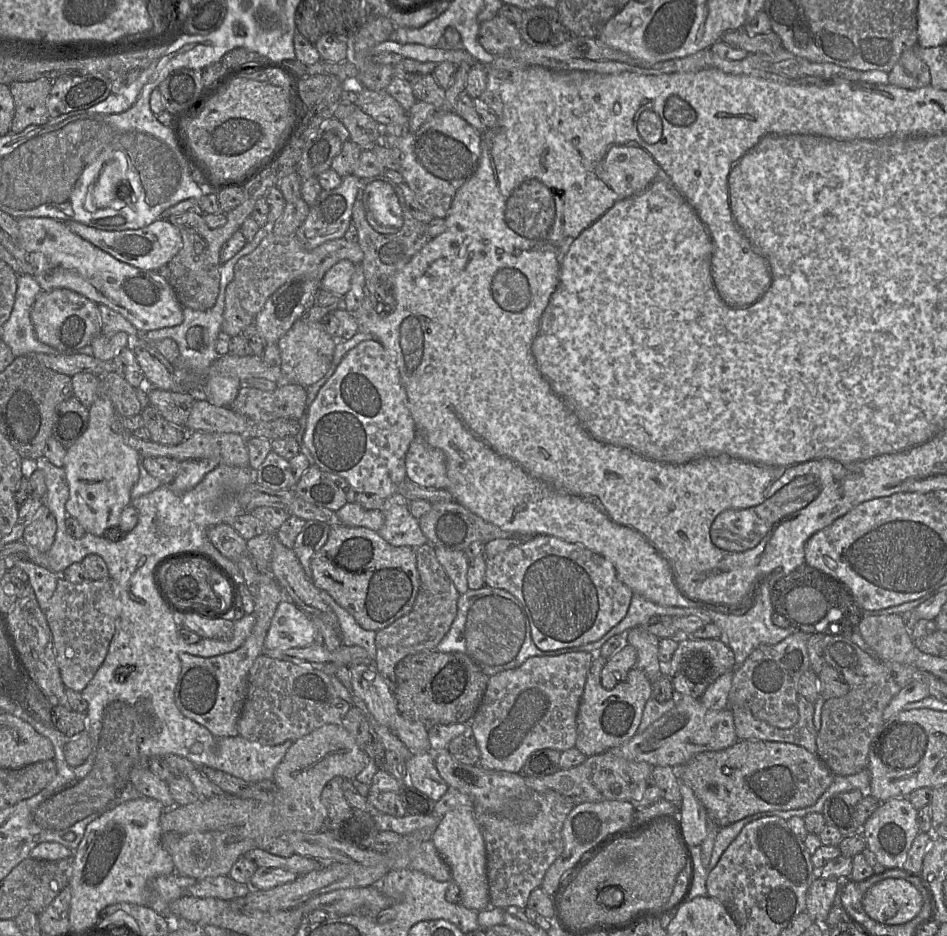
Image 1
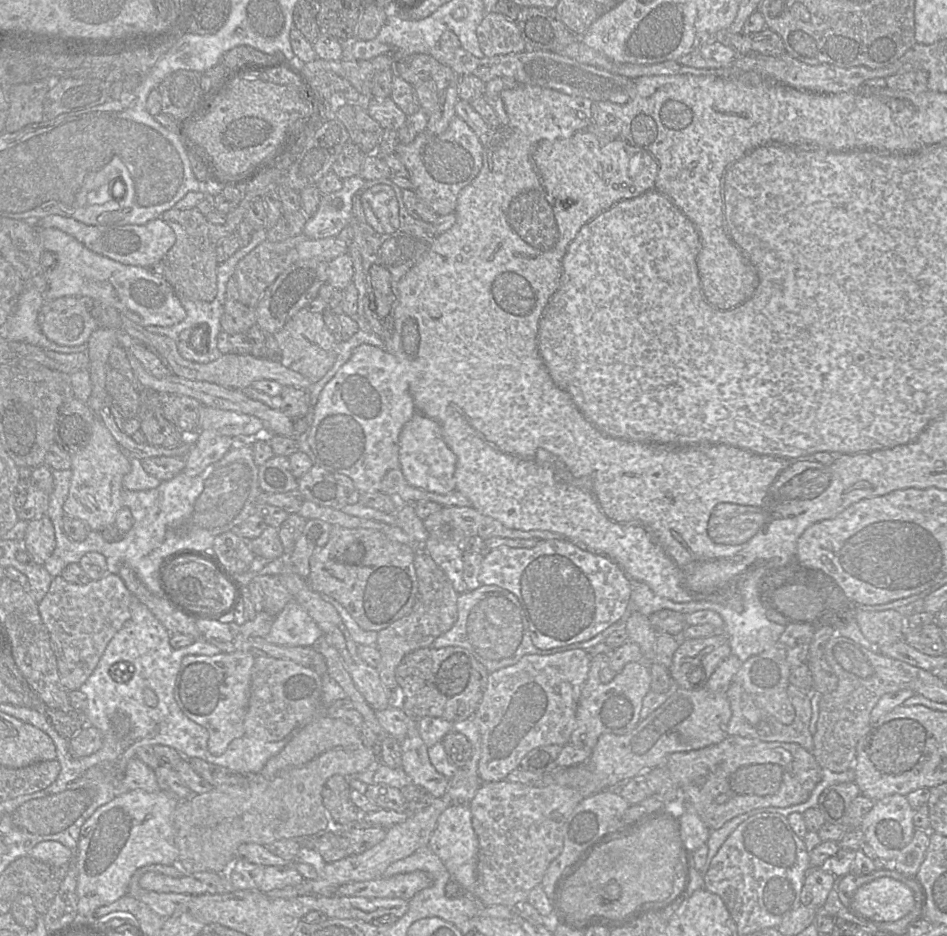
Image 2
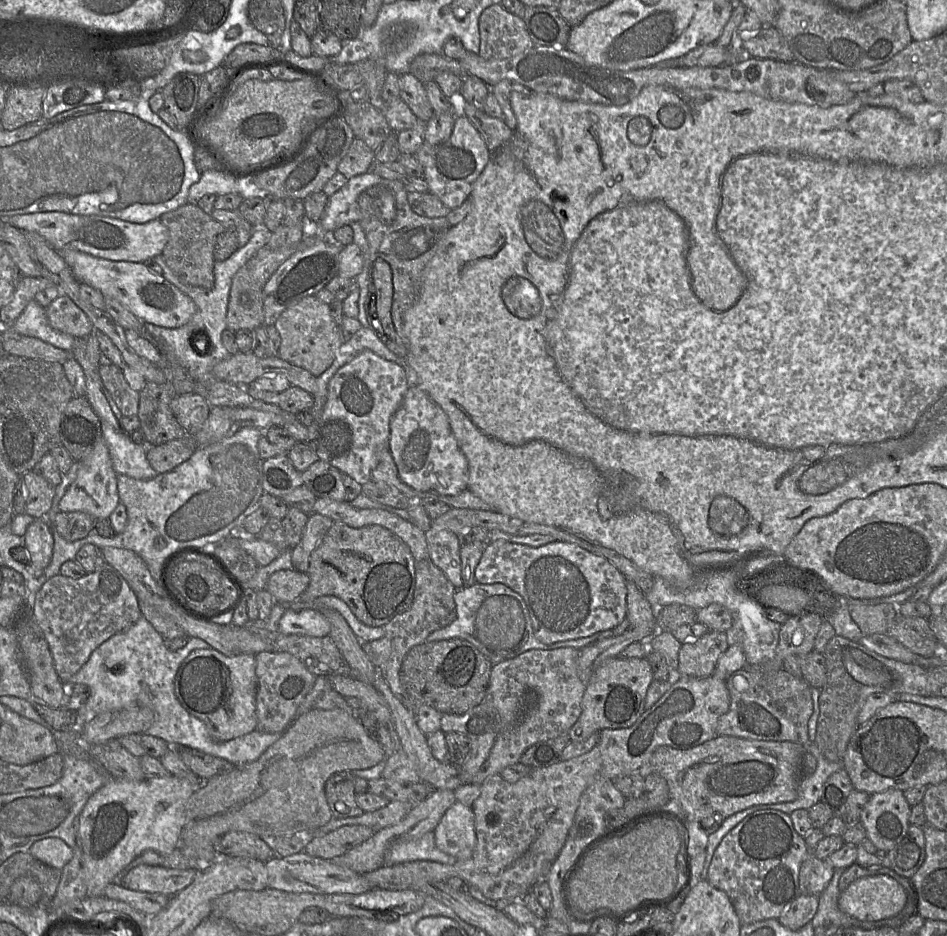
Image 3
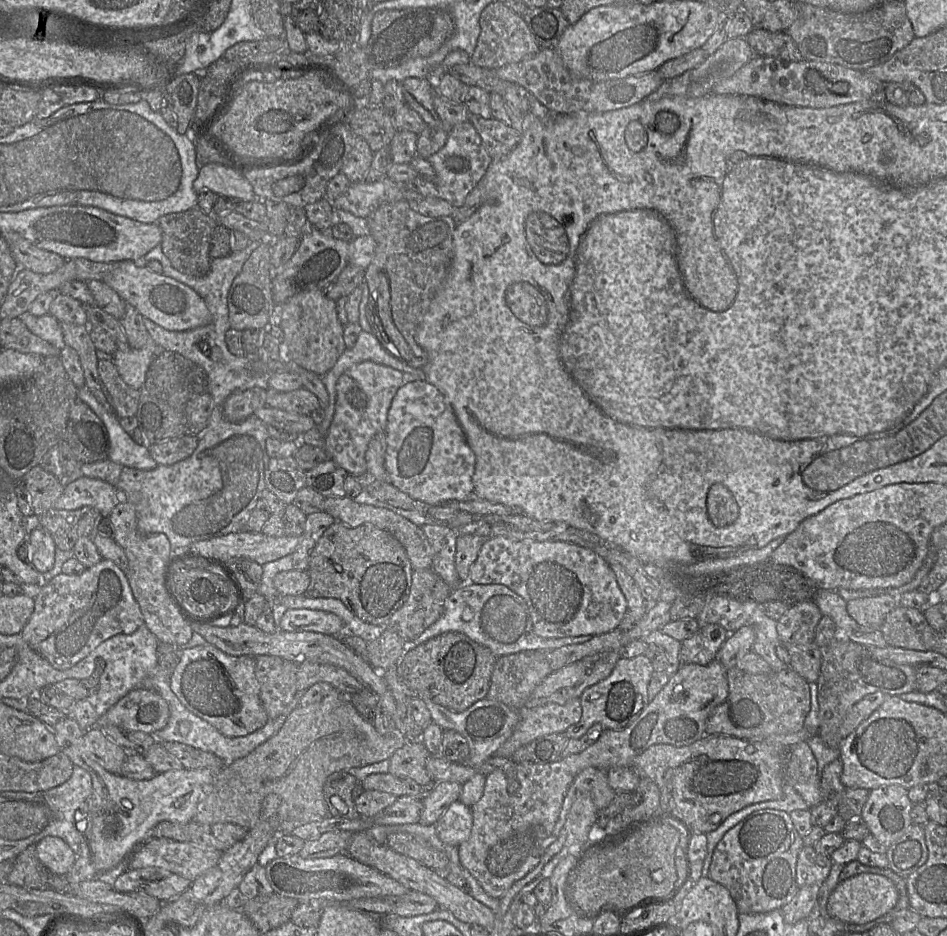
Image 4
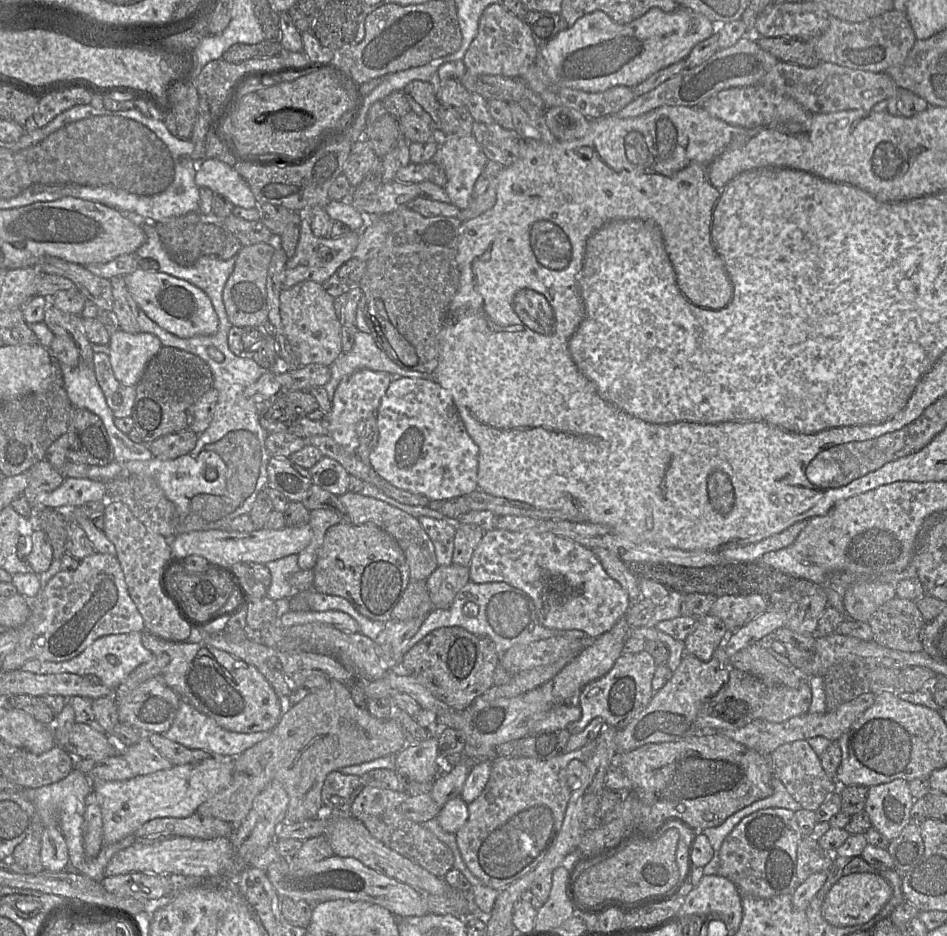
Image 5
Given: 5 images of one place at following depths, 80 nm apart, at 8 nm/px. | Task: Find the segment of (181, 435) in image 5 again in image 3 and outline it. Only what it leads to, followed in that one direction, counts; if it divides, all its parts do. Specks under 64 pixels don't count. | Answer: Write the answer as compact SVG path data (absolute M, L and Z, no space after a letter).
M185 435L180 439L148 446L147 459L151 467L158 474L162 474L187 461L196 449L197 444L194 436Z

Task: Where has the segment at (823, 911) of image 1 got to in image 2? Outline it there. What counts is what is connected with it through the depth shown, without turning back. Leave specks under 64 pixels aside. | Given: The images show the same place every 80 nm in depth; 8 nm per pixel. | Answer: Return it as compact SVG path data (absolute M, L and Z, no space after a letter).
M811 865L806 871L801 889L801 904L816 909L820 908L825 903L834 885L835 878L832 873Z

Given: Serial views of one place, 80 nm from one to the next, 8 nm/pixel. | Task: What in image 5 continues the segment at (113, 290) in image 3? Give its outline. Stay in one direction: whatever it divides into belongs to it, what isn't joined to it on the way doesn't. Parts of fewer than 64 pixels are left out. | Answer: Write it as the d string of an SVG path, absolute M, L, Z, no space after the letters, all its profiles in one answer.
M139 267L124 276L124 281L139 309L162 329L180 338L213 335L217 332L219 320L209 297L188 281L164 272L146 271Z

